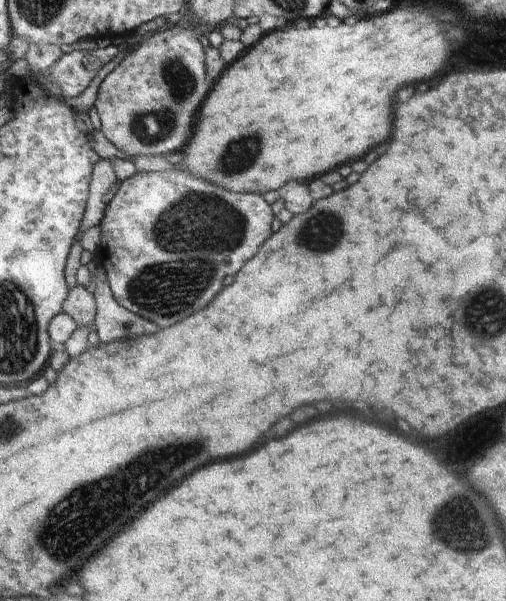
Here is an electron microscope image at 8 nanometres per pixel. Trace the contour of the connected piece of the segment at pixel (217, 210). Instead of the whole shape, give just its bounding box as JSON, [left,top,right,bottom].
[98,167,276,328]

